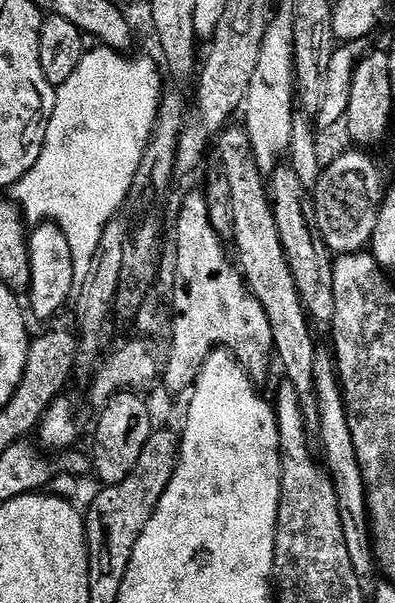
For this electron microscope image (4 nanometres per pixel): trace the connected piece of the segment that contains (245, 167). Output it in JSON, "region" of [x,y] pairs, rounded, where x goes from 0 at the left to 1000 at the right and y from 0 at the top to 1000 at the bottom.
{"region":[[[592,207],[572,209],[570,216],[559,219],[554,229],[544,237],[544,257],[549,250],[549,257],[559,262],[559,284],[557,289],[575,300],[575,307],[580,308],[580,325],[585,327],[585,333],[590,335],[590,390],[595,398],[600,396],[600,410],[610,415],[610,436],[605,430],[605,443],[615,451],[615,461],[623,469],[630,473],[630,484],[638,486],[646,494],[656,499],[656,506],[666,506],[666,512],[676,519],[676,532],[686,532],[686,552],[691,554],[691,579],[696,584],[699,600],[706,604],[706,609],[714,609],[722,614],[722,625],[729,629],[729,633],[737,633],[747,638],[747,645],[759,652],[767,658],[782,658],[795,653],[795,638],[792,638],[792,620],[797,619],[797,592],[803,590],[803,584],[808,580],[805,570],[792,570],[792,549],[795,544],[787,541],[787,531],[775,517],[775,512],[767,504],[762,504],[762,488],[757,486],[757,479],[747,473],[747,459],[737,453],[737,446],[732,444],[732,434],[727,433],[727,426],[722,425],[722,415],[716,413],[716,406],[706,400],[706,380],[701,378],[701,368],[696,367],[696,360],[691,358],[691,340],[686,335],[686,317],[676,308],[673,292],[656,280],[656,274],[646,260],[641,259],[641,247],[635,244],[635,234],[630,232],[630,222],[620,219],[618,209],[600,207],[600,211],[590,211]]]}

